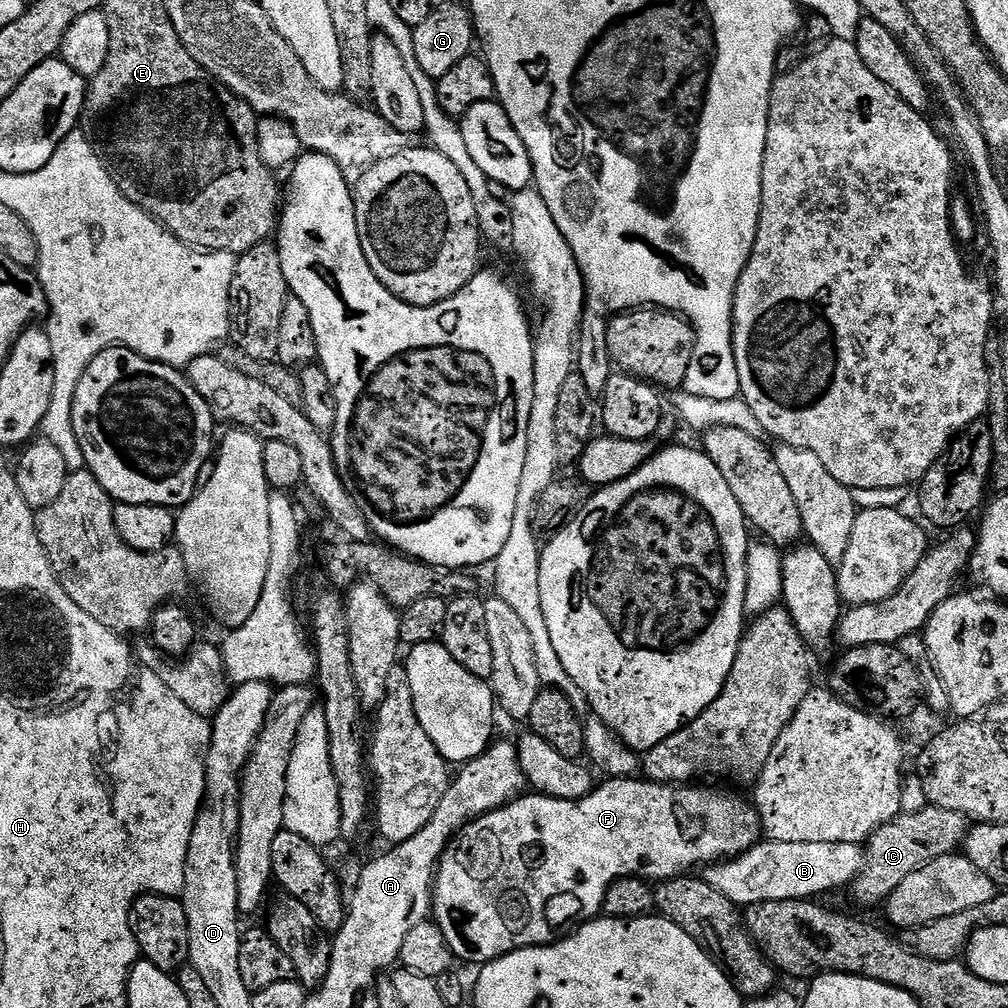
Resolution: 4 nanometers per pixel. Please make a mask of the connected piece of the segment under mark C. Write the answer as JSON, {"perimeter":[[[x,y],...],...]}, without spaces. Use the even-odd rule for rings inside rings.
{"perimeter":[[[931,806],[914,814],[901,812],[890,822],[882,825],[866,842],[864,868],[852,881],[850,893],[860,904],[880,904],[887,901],[904,879],[914,870],[926,866],[943,856],[953,855],[968,836],[970,821],[967,816],[954,810],[942,810]]]}

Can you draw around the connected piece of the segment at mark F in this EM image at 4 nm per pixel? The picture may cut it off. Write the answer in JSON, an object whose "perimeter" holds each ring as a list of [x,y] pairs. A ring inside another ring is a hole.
{"perimeter":[[[608,778],[605,779],[605,784],[597,783],[592,789],[592,793],[586,798],[581,800],[559,800],[558,798],[550,798],[549,796],[542,796],[539,794],[524,794],[519,798],[512,801],[510,804],[502,805],[498,810],[493,812],[487,812],[482,814],[476,820],[469,820],[466,827],[461,828],[452,838],[451,844],[449,844],[444,855],[440,857],[438,861],[438,867],[436,869],[436,882],[432,889],[432,911],[431,915],[434,917],[434,923],[442,930],[442,934],[446,934],[446,942],[450,942],[450,950],[453,957],[457,961],[469,960],[470,962],[485,965],[489,960],[496,960],[500,956],[510,954],[514,950],[519,948],[543,948],[545,944],[554,944],[557,940],[564,939],[565,936],[570,936],[575,933],[576,929],[581,928],[584,924],[589,924],[592,920],[597,919],[604,911],[604,899],[606,898],[606,890],[615,880],[622,878],[623,876],[643,876],[652,882],[659,882],[662,880],[670,880],[673,876],[683,876],[691,873],[692,868],[697,870],[703,869],[709,864],[716,863],[717,860],[726,860],[733,856],[741,856],[746,850],[750,850],[755,844],[761,843],[762,840],[762,827],[760,825],[760,814],[756,811],[755,803],[743,800],[740,796],[735,796],[732,792],[719,792],[716,788],[700,788],[704,786],[677,786],[674,784],[658,784],[655,780],[649,780],[647,778]]]}

